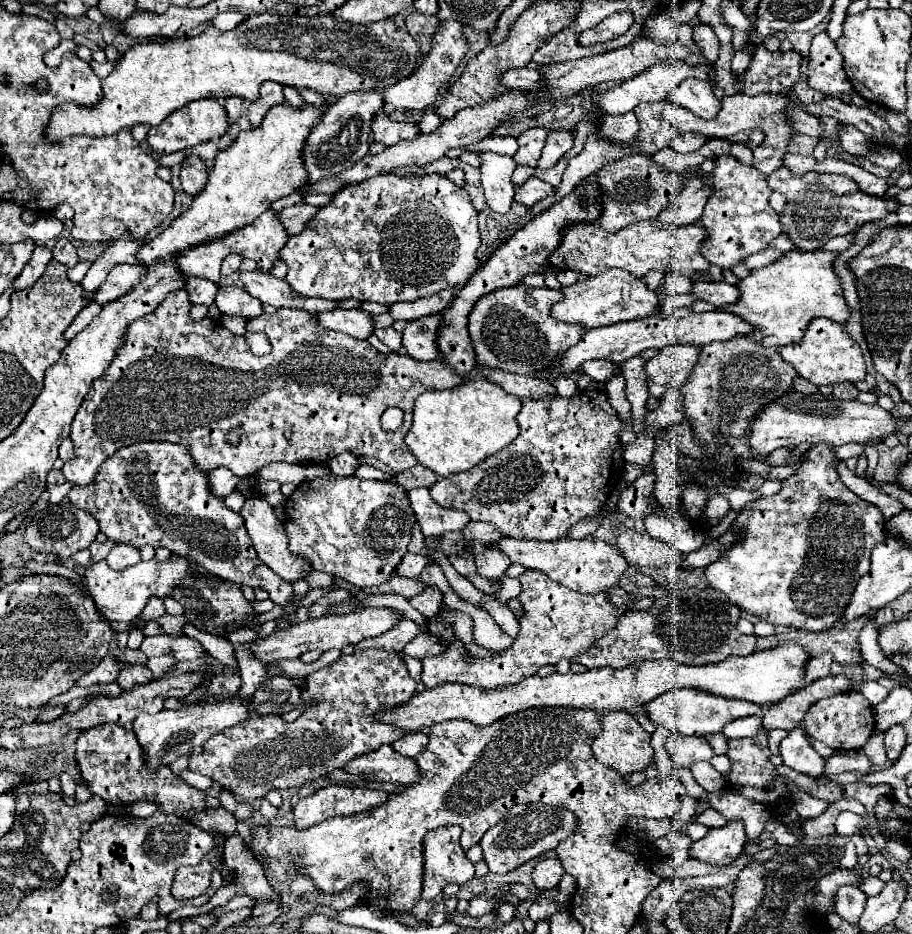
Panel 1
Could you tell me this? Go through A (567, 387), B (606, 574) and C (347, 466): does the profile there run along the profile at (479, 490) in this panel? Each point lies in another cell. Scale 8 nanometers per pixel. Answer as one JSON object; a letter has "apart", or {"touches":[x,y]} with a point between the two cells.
{"A":{"touches":[570,396]},"B":{"touches":[534,539]},"C":"apart"}

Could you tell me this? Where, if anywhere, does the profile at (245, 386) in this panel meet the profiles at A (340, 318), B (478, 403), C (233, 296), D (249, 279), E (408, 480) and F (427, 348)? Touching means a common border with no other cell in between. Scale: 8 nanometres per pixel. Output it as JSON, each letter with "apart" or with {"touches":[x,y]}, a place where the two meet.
{"A":{"touches":[336,330]},"B":{"touches":[412,415]},"C":{"touches":[256,316]},"D":{"touches":[297,308]},"E":{"touches":[407,468]},"F":{"touches":[421,360]}}

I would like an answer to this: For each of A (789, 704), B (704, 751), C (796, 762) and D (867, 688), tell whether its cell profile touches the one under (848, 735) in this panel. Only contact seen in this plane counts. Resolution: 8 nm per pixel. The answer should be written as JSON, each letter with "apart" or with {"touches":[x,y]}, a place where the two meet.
{"A":{"touches":[824,698]},"B":"apart","C":{"touches":[805,729]},"D":{"touches":[864,696]}}

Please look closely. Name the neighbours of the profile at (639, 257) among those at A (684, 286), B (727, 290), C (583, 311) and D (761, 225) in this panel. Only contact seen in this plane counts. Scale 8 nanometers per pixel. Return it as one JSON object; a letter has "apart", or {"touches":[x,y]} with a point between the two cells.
{"A":{"touches":[679,274]},"B":{"touches":[703,280]},"C":{"touches":[619,268]},"D":{"touches":[704,242]}}

